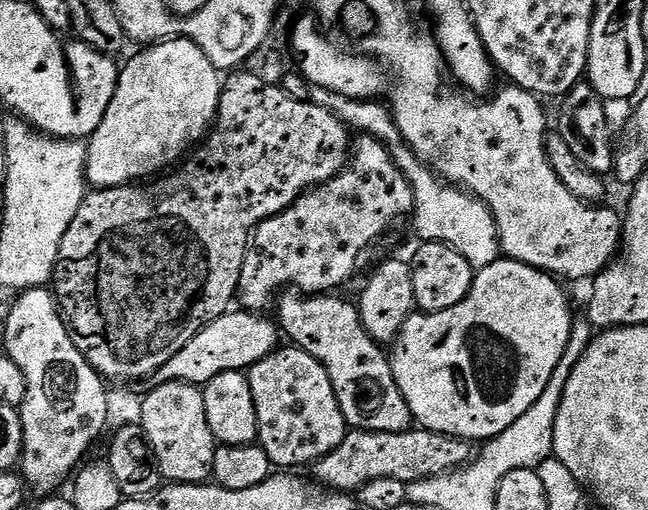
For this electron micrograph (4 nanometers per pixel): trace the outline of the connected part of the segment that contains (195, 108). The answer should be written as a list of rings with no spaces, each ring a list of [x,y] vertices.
[[[183,38],[162,40],[158,44],[141,47],[139,51],[128,65],[120,68],[114,98],[110,98],[110,106],[106,106],[106,114],[102,114],[98,130],[94,130],[87,141],[86,180],[93,189],[117,188],[123,184],[144,182],[171,169],[189,149],[199,145],[207,137],[215,121],[220,105],[222,76],[216,71],[210,58],[206,58],[206,54],[202,54],[202,50],[194,46],[194,42]]]

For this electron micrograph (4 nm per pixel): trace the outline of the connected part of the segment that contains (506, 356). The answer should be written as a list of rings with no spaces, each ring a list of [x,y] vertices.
[[[497,258],[490,266],[479,269],[473,275],[470,290],[466,294],[466,298],[462,298],[462,302],[458,302],[458,306],[450,306],[450,310],[441,312],[413,311],[406,318],[405,324],[390,348],[394,382],[398,382],[398,390],[402,390],[402,398],[406,398],[406,402],[410,406],[413,421],[421,429],[469,442],[490,441],[498,434],[502,434],[502,430],[506,430],[506,426],[514,426],[514,422],[518,422],[518,418],[522,418],[522,414],[526,414],[526,410],[530,410],[530,406],[534,406],[534,402],[538,402],[542,390],[546,390],[546,386],[550,386],[550,378],[554,374],[554,370],[558,370],[558,362],[562,362],[562,354],[566,354],[566,346],[572,337],[574,311],[572,312],[571,306],[568,305],[568,296],[560,289],[560,284],[561,281],[557,277],[543,272],[540,268],[523,264],[521,260]]]

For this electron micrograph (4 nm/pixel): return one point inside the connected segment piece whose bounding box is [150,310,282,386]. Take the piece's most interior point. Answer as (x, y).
(234, 342)

